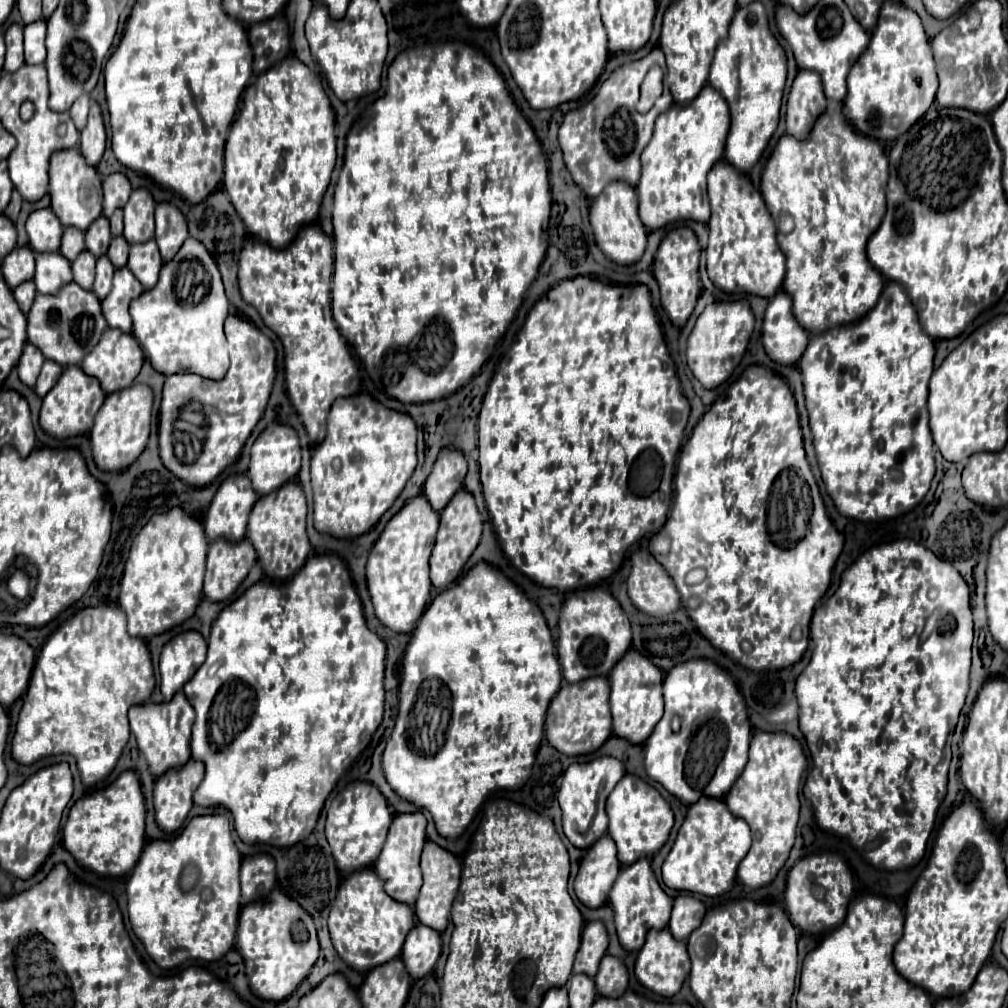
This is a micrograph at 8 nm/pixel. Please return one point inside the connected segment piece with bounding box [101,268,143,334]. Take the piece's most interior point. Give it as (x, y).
(116, 306)

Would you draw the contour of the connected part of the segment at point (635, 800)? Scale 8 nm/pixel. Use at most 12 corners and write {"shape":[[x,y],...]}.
{"shape":[[625,774],[607,798],[623,866],[655,856],[673,828],[663,796]]}

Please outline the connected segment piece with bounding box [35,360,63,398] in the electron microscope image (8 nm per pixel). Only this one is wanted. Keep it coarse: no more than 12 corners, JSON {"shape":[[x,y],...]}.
{"shape":[[47,360],[35,392],[43,396],[57,384],[63,366]]}

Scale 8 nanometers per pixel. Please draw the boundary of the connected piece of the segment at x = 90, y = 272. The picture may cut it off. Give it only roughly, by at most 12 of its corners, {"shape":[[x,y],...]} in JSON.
{"shape":[[85,250],[73,262],[73,282],[91,290],[95,256]]}

